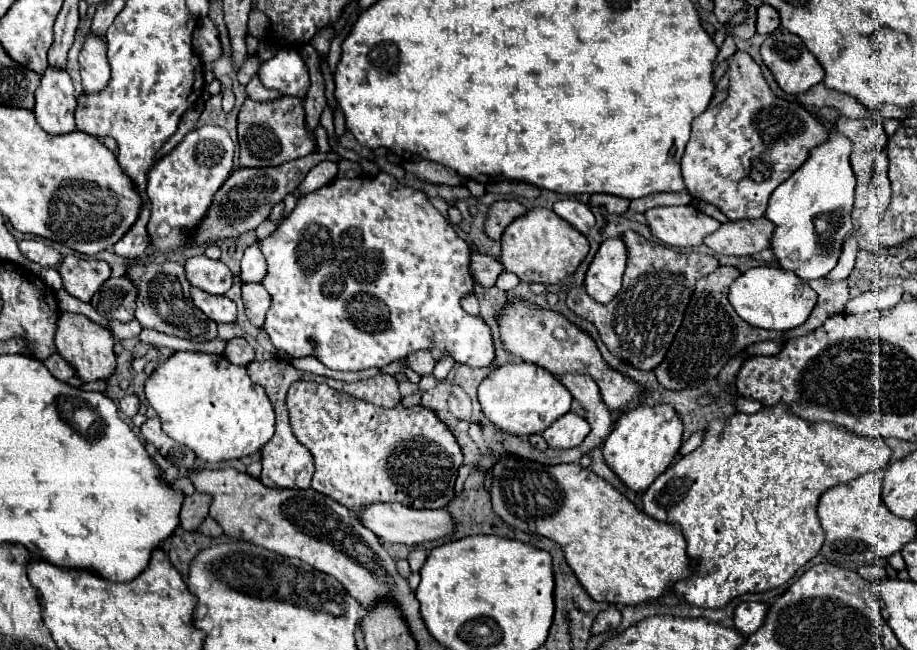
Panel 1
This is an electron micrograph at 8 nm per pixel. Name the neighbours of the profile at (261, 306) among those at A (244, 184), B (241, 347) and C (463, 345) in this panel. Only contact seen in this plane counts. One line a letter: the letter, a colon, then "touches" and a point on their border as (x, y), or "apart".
A: apart
B: apart
C: touches (270, 305)

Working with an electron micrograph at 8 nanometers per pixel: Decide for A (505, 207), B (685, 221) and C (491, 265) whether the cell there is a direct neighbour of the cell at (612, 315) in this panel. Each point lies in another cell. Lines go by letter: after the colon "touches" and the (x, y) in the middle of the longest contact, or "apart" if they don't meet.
A: apart
B: touches (677, 248)
C: apart

